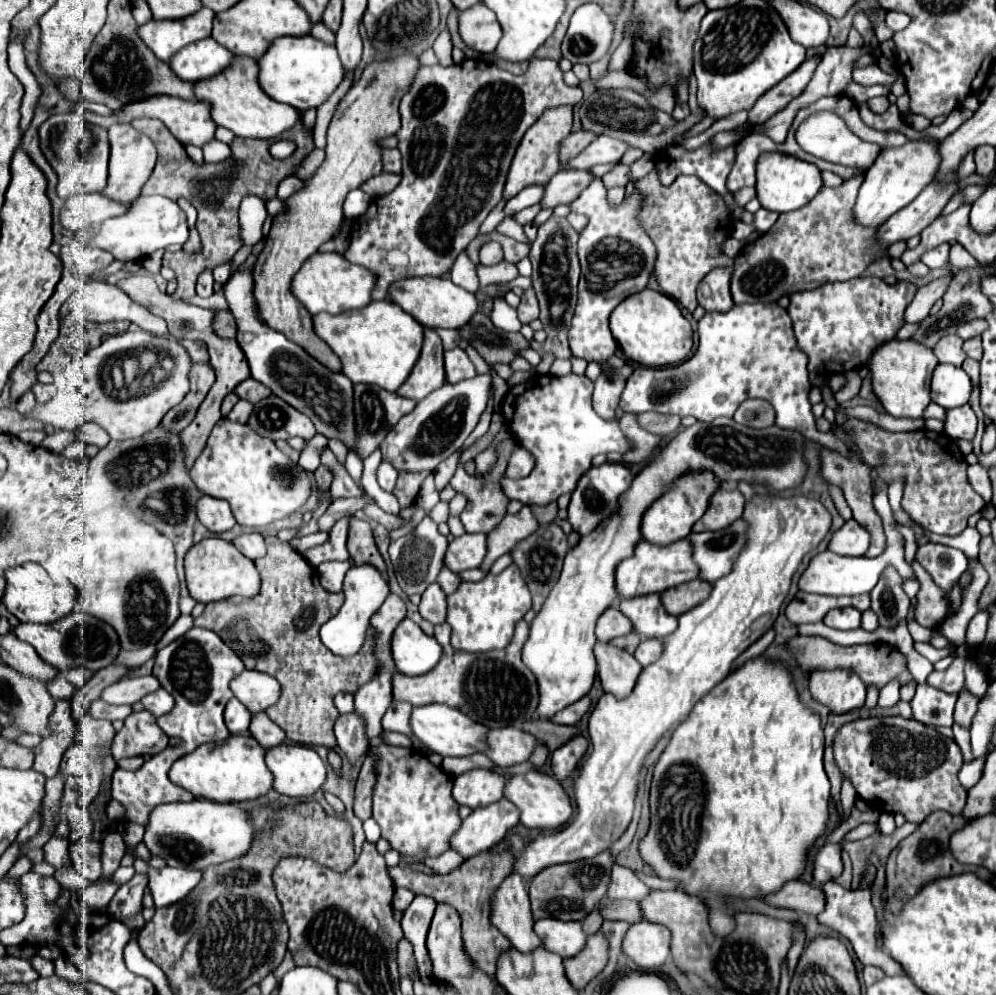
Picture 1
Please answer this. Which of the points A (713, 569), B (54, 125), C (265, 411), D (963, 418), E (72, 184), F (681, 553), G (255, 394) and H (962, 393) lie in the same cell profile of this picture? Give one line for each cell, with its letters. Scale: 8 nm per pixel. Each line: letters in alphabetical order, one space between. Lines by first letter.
A
B E
C
D
F
G
H

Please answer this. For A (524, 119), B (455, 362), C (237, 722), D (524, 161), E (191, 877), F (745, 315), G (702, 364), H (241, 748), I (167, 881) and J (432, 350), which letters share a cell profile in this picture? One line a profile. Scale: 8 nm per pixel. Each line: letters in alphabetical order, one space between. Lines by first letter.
A
B
C
D
E I
F G
H
J

